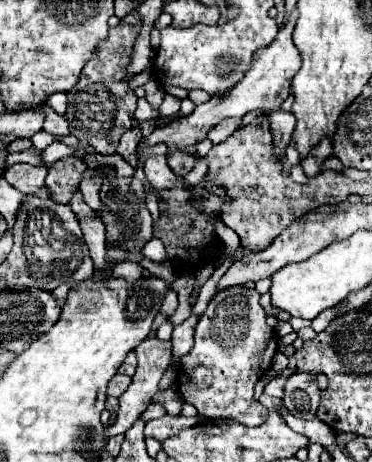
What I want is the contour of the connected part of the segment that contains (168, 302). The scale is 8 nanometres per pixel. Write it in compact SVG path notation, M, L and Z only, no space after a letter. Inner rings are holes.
M169 288L169 290L167 290L167 294L165 294L165 298L163 298L161 312L163 312L163 314L167 314L167 316L171 316L171 314L175 312L175 308L177 308L177 292Z

